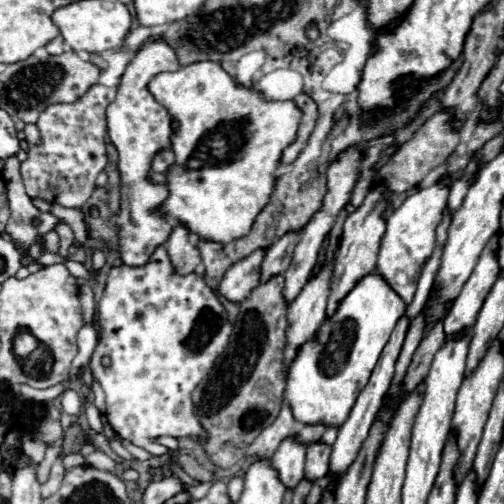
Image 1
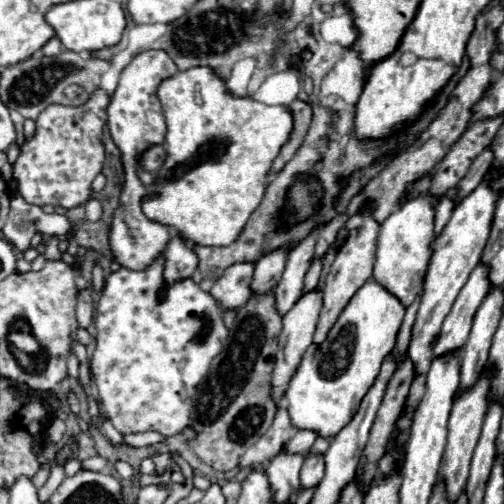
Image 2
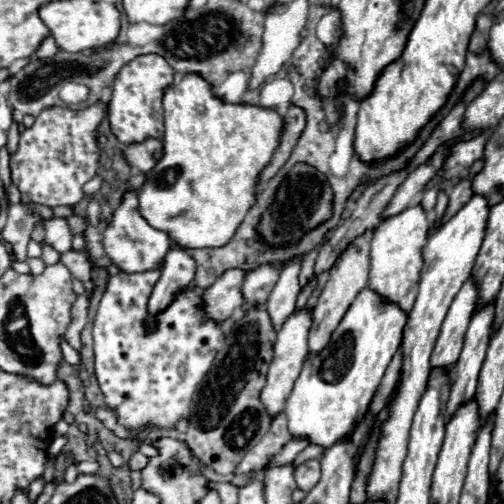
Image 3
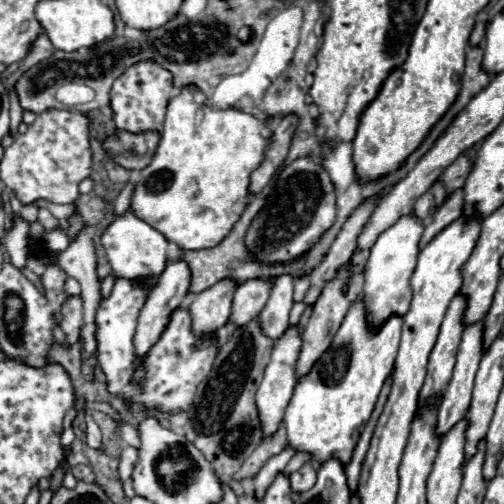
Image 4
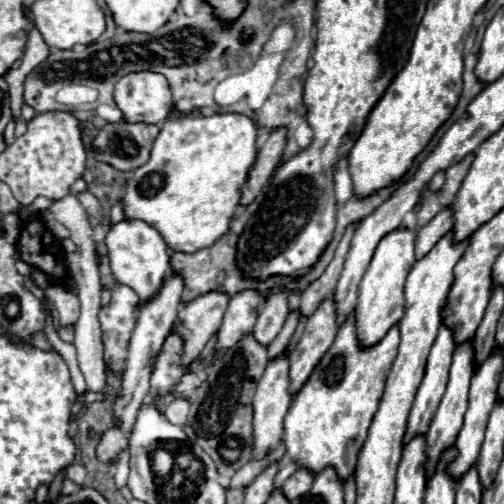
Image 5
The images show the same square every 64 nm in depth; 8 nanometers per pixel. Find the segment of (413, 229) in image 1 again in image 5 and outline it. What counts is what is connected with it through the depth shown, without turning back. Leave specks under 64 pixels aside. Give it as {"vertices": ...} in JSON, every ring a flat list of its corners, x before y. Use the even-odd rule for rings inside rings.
{"vertices":[[396,228,378,242,378,250,374,252,372,262,360,282,356,304,356,326,362,346,376,344,388,332,388,328,394,326,400,316,404,316,404,280,412,270,412,264,416,262,414,244,416,230,412,228]]}

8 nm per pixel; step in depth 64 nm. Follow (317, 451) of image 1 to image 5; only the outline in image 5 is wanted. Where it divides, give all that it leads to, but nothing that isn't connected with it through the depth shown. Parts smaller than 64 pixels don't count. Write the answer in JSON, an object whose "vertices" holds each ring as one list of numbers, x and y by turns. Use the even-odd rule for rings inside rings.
{"vertices":[[298,468,286,482,284,482,284,494,286,498,296,498,302,496,312,488,314,474,308,472,308,468]]}

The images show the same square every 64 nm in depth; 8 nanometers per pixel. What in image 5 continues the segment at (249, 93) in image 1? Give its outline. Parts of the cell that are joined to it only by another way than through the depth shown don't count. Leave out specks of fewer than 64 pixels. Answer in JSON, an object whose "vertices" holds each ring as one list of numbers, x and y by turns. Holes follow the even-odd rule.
{"vertices":[[176,110,164,120,158,138,154,140,150,160,134,170,128,180,128,188,124,194,124,214,126,218,138,218,146,224,154,226,166,244,178,252,196,252,200,248,208,248,214,244,224,232,230,228,230,220,240,206,240,196,244,188,244,180,256,164,256,136,258,128,254,120,244,114,210,114,210,116,178,116]]}

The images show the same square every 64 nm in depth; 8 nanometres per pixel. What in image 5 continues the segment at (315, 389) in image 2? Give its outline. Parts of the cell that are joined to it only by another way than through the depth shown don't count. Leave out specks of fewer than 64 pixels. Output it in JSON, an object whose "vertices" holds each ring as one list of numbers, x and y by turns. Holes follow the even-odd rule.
{"vertices":[[350,312,348,320,340,326,334,344,322,356,300,392,294,394,286,412,284,444,292,460,310,472,322,472,326,466,334,466,342,480,348,478,368,436,376,404,380,404,380,392,384,392,384,372,392,368,398,344,400,330,398,324,394,324,378,344,362,346,356,332,356,312]]}

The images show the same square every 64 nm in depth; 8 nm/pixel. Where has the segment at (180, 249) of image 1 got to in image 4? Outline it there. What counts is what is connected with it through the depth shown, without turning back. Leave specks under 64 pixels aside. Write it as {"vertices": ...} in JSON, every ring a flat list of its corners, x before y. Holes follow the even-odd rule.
{"vertices":[[170,260,166,264,166,270,156,278,156,284,152,286,150,294,148,294,148,300,140,312,140,318,138,318,138,330,136,330,136,336,134,336,134,346,136,346,136,352,140,356,146,354,146,350,158,340,158,336,162,334,162,330,166,328,168,324,168,318,170,314,182,304,182,300,186,298,188,294,188,288,190,288,190,280,192,280,192,274,190,274,190,268,188,268,188,262,186,260]]}

